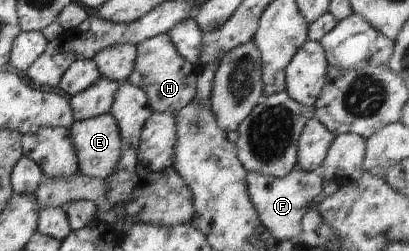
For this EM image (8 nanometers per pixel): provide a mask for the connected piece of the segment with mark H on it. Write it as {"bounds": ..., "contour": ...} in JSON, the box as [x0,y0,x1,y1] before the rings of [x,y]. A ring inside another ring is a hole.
{"bounds":[128,34,196,116],"contour":[[[166,34],[144,40],[136,46],[136,51],[135,66],[128,80],[145,92],[153,111],[175,116],[176,112],[193,102],[196,93],[193,65],[179,54]]]}

